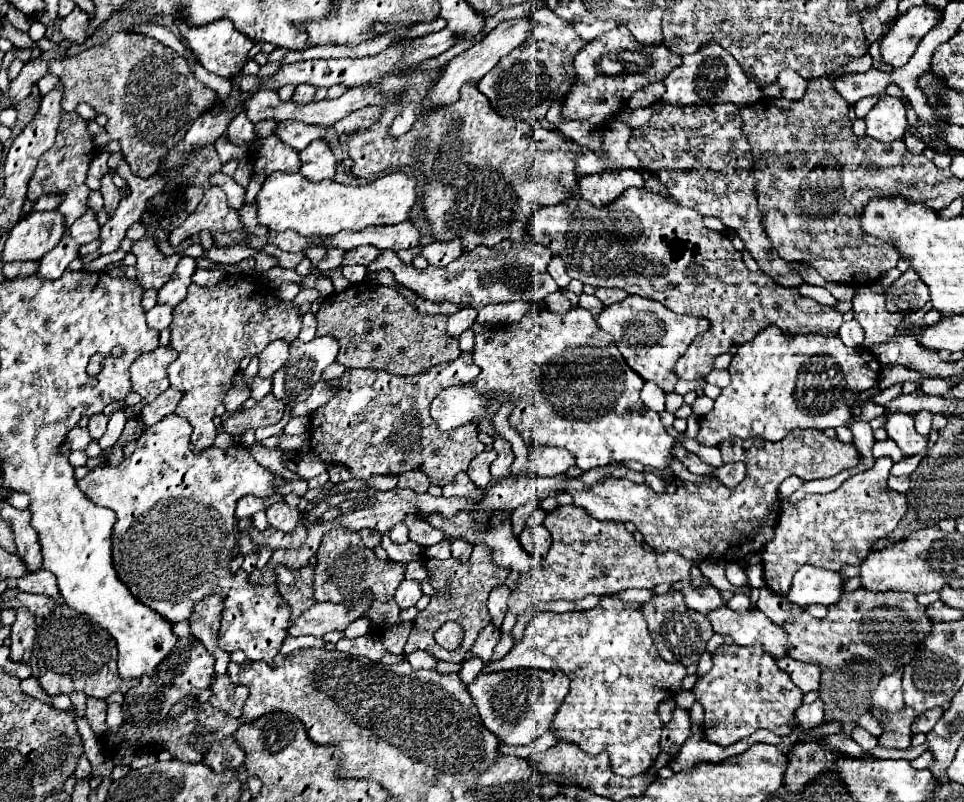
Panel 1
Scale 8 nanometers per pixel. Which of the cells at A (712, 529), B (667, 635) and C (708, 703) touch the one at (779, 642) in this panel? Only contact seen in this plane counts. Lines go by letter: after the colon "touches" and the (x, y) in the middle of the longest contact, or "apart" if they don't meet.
A: apart
B: touches (710, 624)
C: touches (760, 644)

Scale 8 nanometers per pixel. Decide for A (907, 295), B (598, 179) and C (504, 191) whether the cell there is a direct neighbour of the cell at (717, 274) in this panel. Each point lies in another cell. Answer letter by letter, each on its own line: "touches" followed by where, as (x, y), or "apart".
A: apart
B: touches (619, 195)
C: touches (538, 209)

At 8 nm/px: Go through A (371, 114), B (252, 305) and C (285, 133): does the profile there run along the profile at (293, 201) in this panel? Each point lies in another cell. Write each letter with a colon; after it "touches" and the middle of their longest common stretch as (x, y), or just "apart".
A: apart
B: apart
C: apart

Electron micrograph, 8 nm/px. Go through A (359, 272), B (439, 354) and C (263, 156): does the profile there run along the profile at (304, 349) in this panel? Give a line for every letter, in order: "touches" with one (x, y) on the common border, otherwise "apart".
A: apart
B: touches (337, 341)
C: apart

